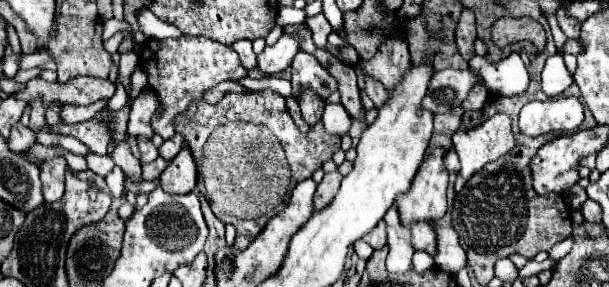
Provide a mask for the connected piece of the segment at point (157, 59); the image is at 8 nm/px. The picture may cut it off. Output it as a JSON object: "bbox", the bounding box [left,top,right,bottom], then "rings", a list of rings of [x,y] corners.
{"bbox":[140,37,246,139],"rings":[[[180,37],[180,39],[150,39],[142,47],[140,65],[148,73],[148,85],[158,95],[158,101],[164,105],[162,113],[152,117],[154,133],[160,133],[164,139],[170,139],[174,131],[174,117],[182,115],[192,101],[202,99],[204,91],[214,87],[220,81],[240,79],[246,77],[246,69],[240,65],[238,53],[228,47],[220,45],[218,41],[206,37]]]}

